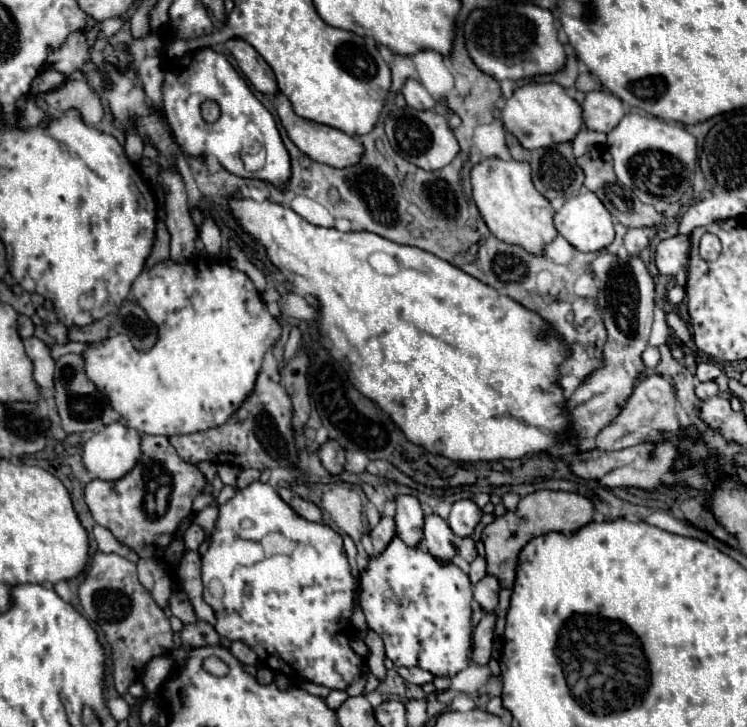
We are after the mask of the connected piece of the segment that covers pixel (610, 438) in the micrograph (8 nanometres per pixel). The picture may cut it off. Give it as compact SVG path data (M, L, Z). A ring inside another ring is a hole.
M649 375L645 381L637 385L637 389L633 391L633 397L629 397L629 401L625 403L625 409L621 411L621 417L617 417L617 421L611 421L609 425L605 425L605 429L597 433L595 445L601 451L617 451L617 449L645 443L645 441L651 441L651 431L661 431L661 425L677 427L679 417L681 415L675 409L675 391L671 387L671 381L661 375Z

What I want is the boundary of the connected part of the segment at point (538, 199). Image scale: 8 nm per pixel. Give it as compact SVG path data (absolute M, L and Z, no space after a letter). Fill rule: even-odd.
M483 159L471 169L471 189L473 201L485 219L489 231L513 245L521 245L525 251L539 255L543 245L555 239L557 229L553 225L553 207L549 201L537 193L531 181L531 169L525 161L503 161L503 159Z

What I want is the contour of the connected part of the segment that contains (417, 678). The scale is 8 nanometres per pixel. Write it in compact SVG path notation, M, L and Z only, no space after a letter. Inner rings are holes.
M399 667L397 673L409 681L409 683L415 683L415 685L423 685L423 683L431 683L433 681L433 675L421 667Z

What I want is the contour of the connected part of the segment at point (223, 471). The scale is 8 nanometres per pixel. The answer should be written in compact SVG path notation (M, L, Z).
M219 465L219 477L225 485L233 485L235 487L235 481L237 481L237 469L231 467L231 465Z

